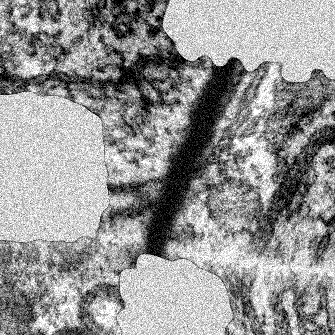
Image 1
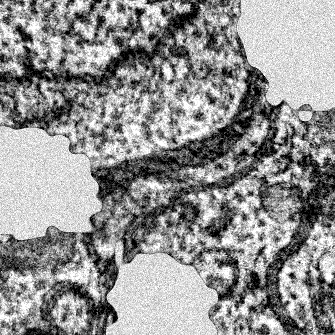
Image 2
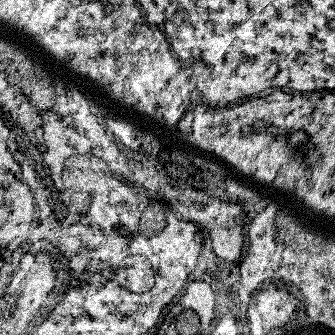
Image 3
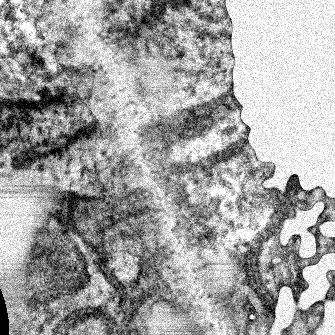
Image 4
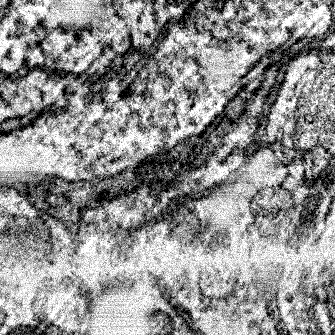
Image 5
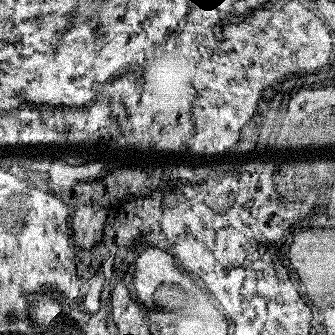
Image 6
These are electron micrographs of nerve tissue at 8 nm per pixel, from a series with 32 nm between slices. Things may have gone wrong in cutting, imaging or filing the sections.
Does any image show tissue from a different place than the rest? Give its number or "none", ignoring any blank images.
none

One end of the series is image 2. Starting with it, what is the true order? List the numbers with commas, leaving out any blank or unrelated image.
2, 4, 5, 3, 1, 6

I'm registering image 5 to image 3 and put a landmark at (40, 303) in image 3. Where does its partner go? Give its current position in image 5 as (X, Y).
(281, 314)

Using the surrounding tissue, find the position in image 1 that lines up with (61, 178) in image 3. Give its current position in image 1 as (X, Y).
(260, 206)

